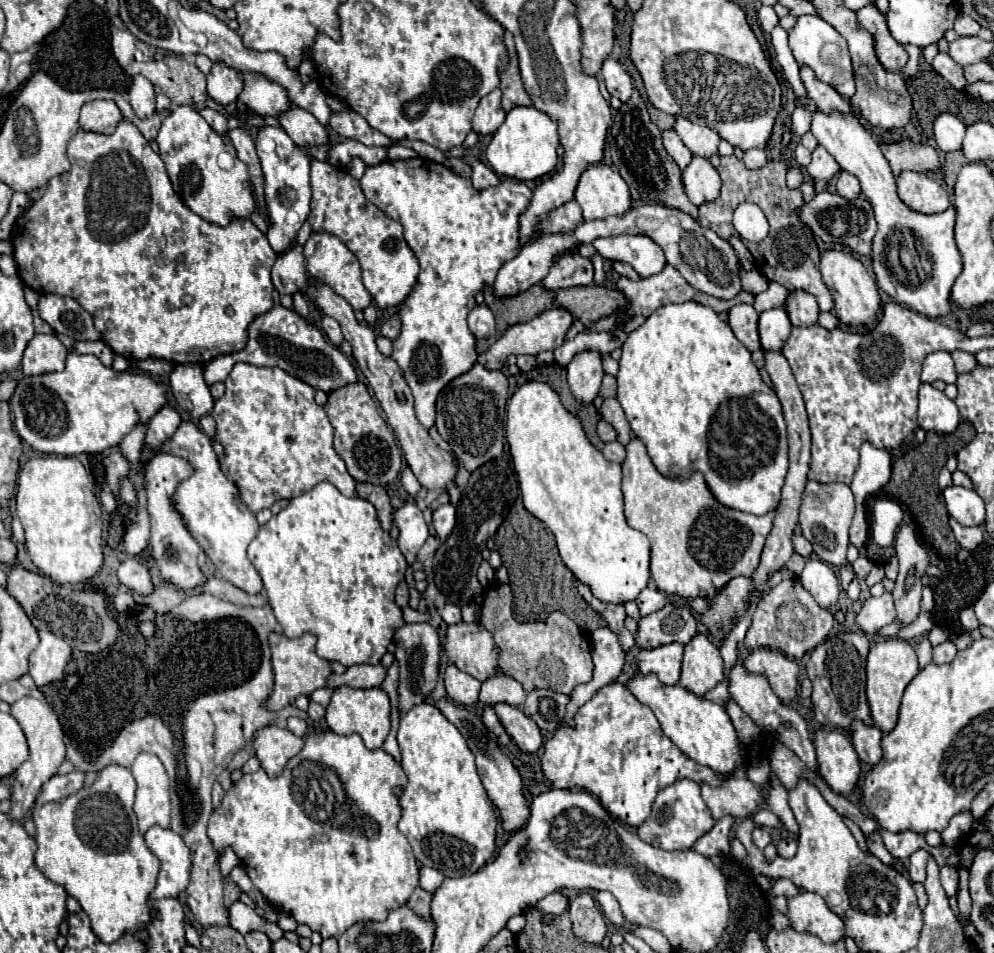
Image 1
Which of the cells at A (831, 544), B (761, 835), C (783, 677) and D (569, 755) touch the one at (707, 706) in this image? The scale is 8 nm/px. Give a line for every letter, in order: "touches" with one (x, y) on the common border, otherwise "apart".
A: apart
B: apart
C: apart
D: touches (668, 736)

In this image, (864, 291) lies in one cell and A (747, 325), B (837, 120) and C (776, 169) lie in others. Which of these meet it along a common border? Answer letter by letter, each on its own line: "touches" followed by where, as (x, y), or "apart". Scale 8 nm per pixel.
A: apart
B: touches (876, 281)
C: touches (824, 282)

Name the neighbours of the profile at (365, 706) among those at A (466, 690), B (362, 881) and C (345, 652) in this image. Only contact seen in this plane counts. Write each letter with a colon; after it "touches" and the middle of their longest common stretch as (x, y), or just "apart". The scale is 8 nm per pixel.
A: apart
B: touches (357, 734)
C: apart

